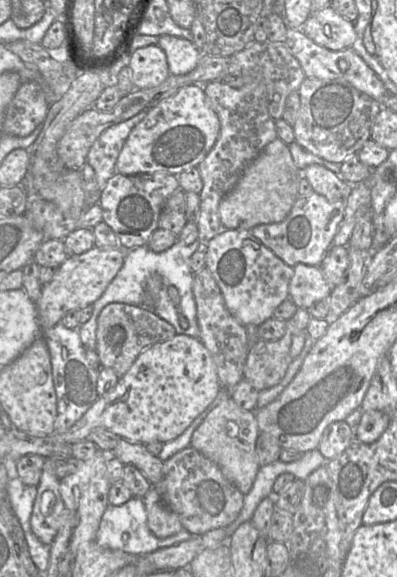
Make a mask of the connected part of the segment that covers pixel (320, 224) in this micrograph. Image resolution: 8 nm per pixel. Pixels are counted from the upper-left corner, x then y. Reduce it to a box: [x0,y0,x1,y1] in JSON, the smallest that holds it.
[250,192,346,267]

